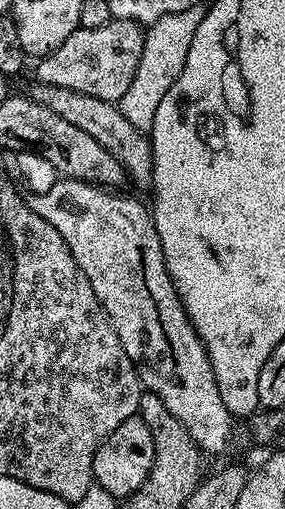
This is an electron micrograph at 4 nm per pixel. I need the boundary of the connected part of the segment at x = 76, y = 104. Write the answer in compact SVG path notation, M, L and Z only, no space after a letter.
M41 84L35 87L32 91L35 102L43 102L52 112L56 112L56 116L64 116L68 124L76 124L76 128L80 128L80 132L88 132L92 140L100 140L100 144L104 144L104 148L108 148L108 152L112 152L112 156L116 156L116 160L125 168L131 183L134 181L142 190L151 189L154 157L150 139L143 131L132 128L128 120L124 120L115 103L70 91L68 88Z

